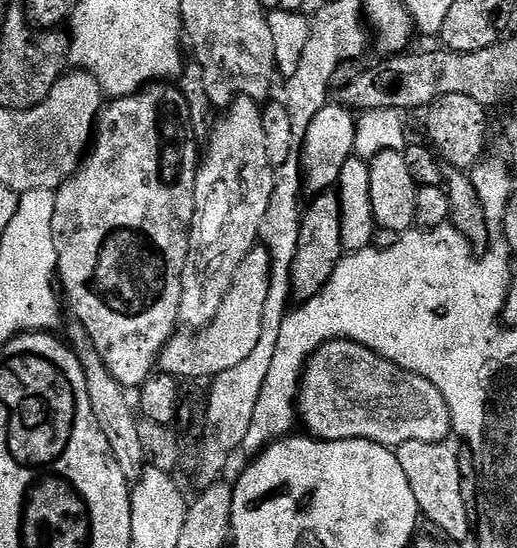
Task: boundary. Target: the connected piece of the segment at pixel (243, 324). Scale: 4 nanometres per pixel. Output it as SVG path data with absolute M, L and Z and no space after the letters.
M258 244L248 252L240 268L236 268L234 279L228 288L228 296L224 296L224 304L220 304L220 312L216 312L213 320L197 332L175 333L158 356L157 369L179 380L213 380L220 372L236 368L236 364L242 363L260 341L260 328L264 328L264 304L268 301L269 287L270 254L265 246Z

